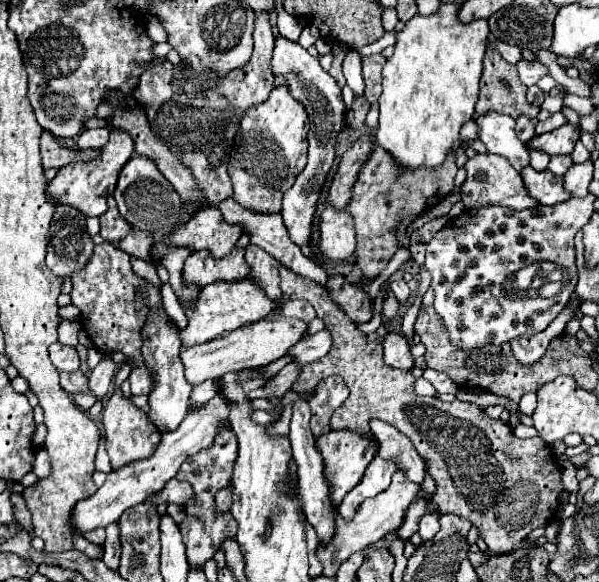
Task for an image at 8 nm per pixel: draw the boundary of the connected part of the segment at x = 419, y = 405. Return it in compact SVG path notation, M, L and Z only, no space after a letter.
M277 262L277 268L285 300L307 300L315 308L317 318L325 322L325 330L333 340L327 356L301 366L293 390L299 394L310 393L321 378L335 374L341 376L351 390L345 404L331 416L331 430L349 430L363 436L369 434L369 422L373 418L393 424L413 442L417 454L427 464L429 476L437 482L437 492L431 498L431 504L437 506L437 514L455 514L469 520L493 554L523 548L531 530L555 518L559 494L565 488L549 444L539 436L529 440L517 438L505 422L489 418L477 404L417 396L413 392L415 376L407 370L389 368L383 362L381 344L369 342L317 282L291 272L281 266L281 262Z

